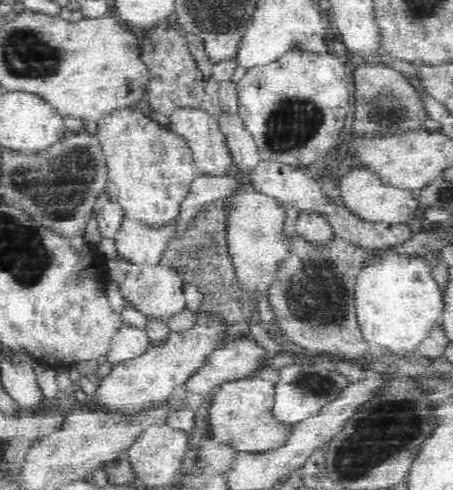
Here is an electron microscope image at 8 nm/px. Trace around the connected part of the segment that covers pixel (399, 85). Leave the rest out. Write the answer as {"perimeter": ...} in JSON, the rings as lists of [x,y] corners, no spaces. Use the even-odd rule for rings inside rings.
{"perimeter":[[[378,59],[356,60],[354,70],[350,72],[351,82],[355,84],[355,101],[352,107],[356,114],[354,130],[358,136],[380,138],[423,127],[422,122],[429,116],[416,80]]]}

